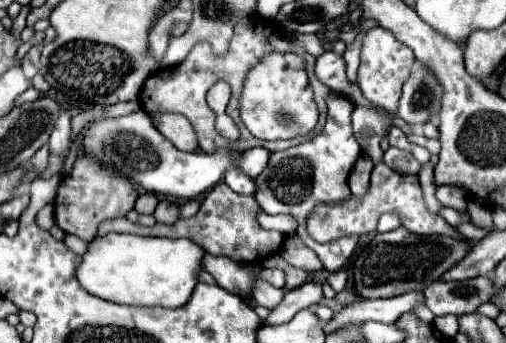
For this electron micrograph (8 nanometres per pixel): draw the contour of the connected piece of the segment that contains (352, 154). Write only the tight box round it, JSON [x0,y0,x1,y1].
[254,97,360,271]

